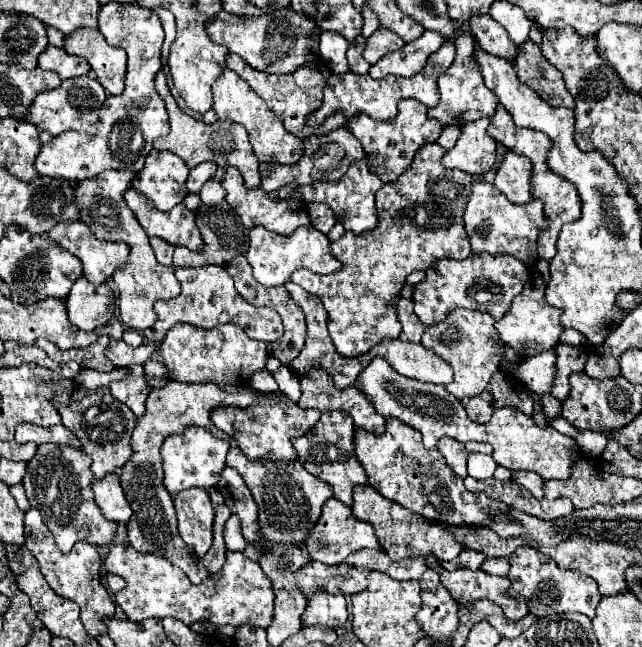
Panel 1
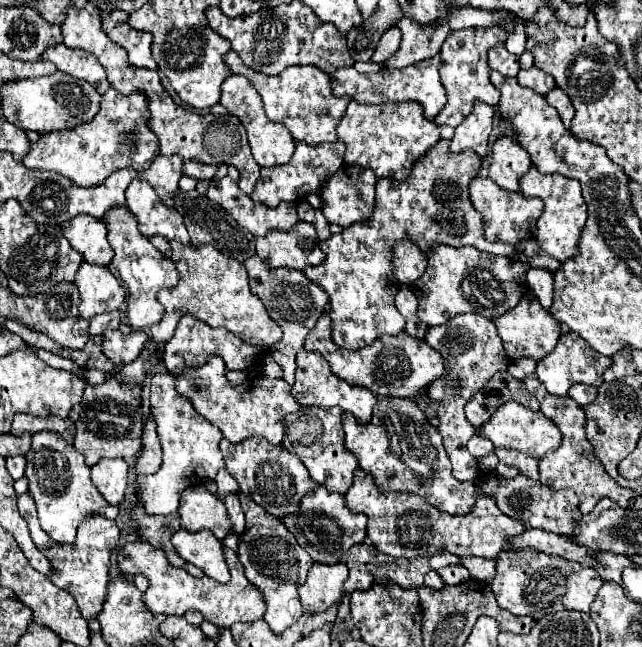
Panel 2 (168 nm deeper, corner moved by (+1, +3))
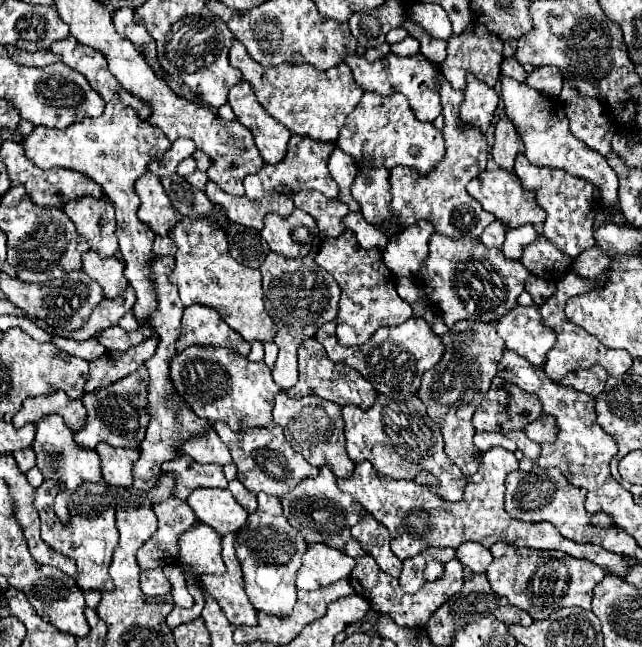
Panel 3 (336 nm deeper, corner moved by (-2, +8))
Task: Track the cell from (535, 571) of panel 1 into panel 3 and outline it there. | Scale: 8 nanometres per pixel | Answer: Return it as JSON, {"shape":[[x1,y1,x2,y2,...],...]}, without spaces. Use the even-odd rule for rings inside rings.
{"shape":[[495,542,491,554,493,562,485,572,491,588,499,596,505,596,513,606,525,610,533,620,545,620,565,606,591,610,593,588,605,576,597,564,563,552,533,552,533,549,515,547,511,542]]}

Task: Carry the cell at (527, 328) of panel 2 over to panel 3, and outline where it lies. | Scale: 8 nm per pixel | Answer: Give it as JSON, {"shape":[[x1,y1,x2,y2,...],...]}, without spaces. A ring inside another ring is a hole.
{"shape":[[515,306,507,316,499,318,497,334,505,340,505,346,543,368,547,352,555,344,555,332,541,324,541,314,537,306]]}

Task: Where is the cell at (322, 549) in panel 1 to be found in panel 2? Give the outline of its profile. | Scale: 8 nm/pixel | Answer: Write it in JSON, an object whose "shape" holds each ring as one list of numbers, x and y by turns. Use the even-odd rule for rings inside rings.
{"shape":[[318,485,314,491,304,495,300,513,288,515,284,525,292,531,298,543,310,553,316,563,334,565,340,561,342,551,362,543,366,539,366,515,356,515,346,507,346,499,340,493,328,493,326,487]]}

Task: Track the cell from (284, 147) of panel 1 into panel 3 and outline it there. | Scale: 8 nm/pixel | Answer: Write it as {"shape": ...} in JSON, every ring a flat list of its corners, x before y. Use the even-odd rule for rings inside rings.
{"shape":[[243,80,229,90,229,104,237,120,251,130,255,146,261,152,263,160,267,164,281,162,287,154,287,142,291,138,291,132,283,124,277,124,277,120,269,116,265,108,261,108,249,82]]}

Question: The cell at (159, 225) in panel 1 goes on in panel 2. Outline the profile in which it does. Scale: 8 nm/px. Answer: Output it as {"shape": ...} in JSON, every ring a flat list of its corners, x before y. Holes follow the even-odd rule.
{"shape":[[134,179,126,189,126,207,136,215,138,229,144,237,162,235,168,241,190,243,190,235,178,211,160,203,154,189,140,179]]}

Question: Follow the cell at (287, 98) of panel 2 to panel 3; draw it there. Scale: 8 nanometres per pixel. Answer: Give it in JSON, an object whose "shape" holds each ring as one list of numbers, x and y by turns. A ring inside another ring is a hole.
{"shape":[[233,40,229,62,233,68,243,72,243,80,251,84,259,104,285,128,293,134,309,136,319,142,337,142,339,132,345,124,347,114,357,106,363,96,363,90,355,84,353,74,347,64,337,64,327,72,317,72,309,64,279,64,279,66,261,66,249,58,245,46]]}

